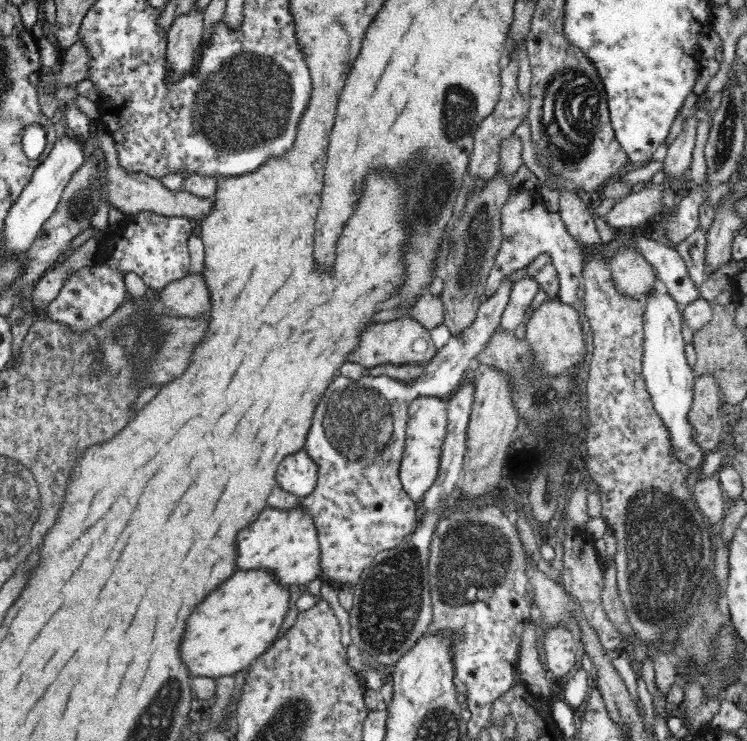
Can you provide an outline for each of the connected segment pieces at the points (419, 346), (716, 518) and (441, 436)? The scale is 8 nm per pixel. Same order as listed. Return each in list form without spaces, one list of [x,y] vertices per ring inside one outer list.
[[[408,316],[388,321],[386,324],[374,324],[374,326],[366,328],[360,338],[362,340],[360,340],[358,348],[352,354],[348,354],[348,360],[350,362],[357,362],[367,369],[381,364],[426,366],[437,352],[436,345],[431,339],[429,330]]]
[[[716,474],[694,481],[693,499],[704,512],[708,524],[718,527],[723,519],[727,502]]]
[[[419,396],[409,406],[404,450],[398,474],[403,489],[416,502],[434,484],[439,471],[441,450],[447,434],[446,399],[435,396]]]

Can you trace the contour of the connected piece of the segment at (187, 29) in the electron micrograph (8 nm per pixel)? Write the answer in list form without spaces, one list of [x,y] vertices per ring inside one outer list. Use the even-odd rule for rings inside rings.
[[[192,9],[177,16],[167,30],[166,61],[170,66],[166,75],[172,83],[186,76],[194,66],[194,58],[202,41],[204,13],[202,9]]]

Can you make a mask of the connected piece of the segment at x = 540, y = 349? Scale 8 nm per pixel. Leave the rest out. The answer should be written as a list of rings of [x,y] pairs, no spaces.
[[[548,299],[532,310],[526,322],[523,339],[533,352],[533,360],[551,376],[560,376],[567,370],[573,371],[586,354],[586,342],[578,317],[582,312],[573,305],[564,304],[560,299]]]

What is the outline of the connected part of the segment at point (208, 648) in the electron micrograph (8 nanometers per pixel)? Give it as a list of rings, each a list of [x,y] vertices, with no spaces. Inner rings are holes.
[[[268,569],[242,570],[226,580],[226,584],[218,586],[216,592],[212,592],[190,616],[186,626],[186,636],[182,642],[182,660],[186,662],[188,670],[193,677],[217,677],[233,676],[237,672],[249,667],[265,654],[278,639],[278,633],[282,628],[284,616],[290,608],[290,592],[288,585],[284,585],[276,579],[276,575]]]

